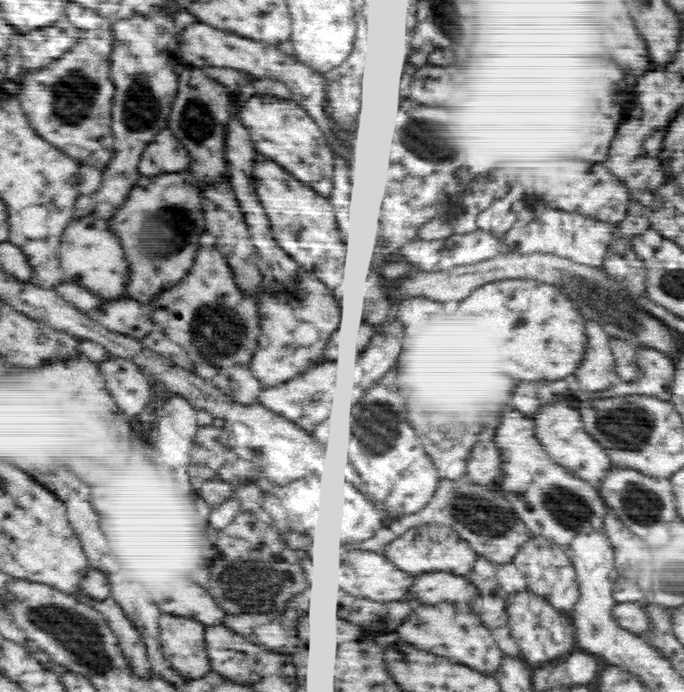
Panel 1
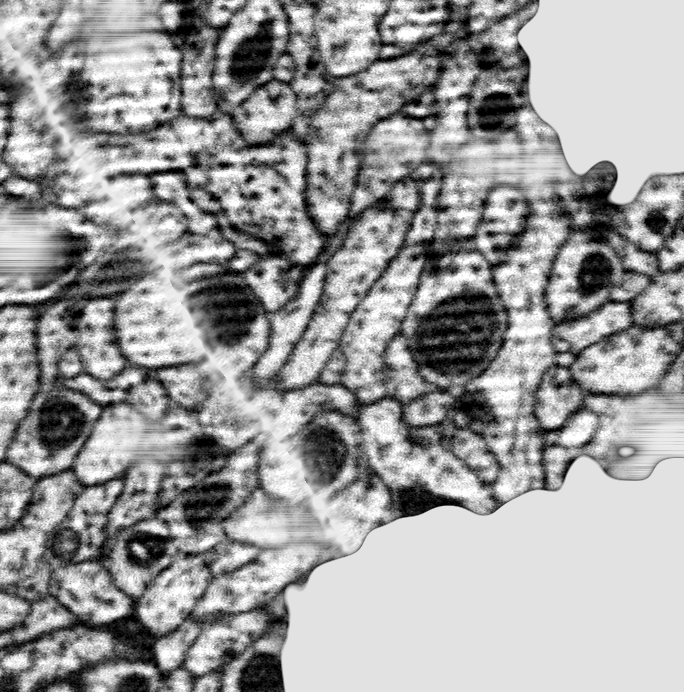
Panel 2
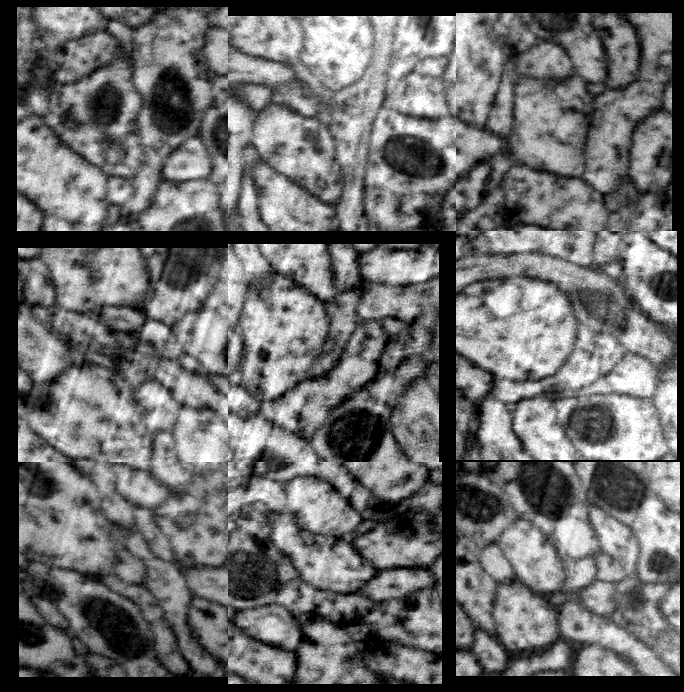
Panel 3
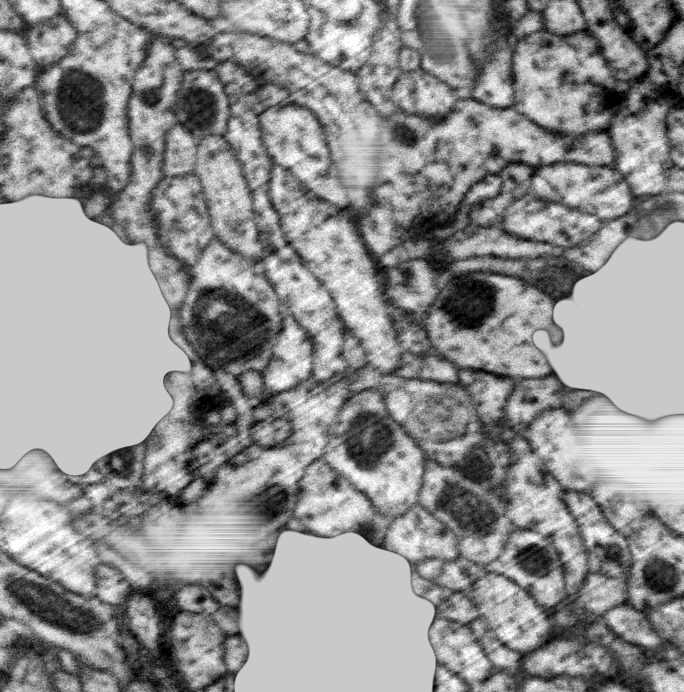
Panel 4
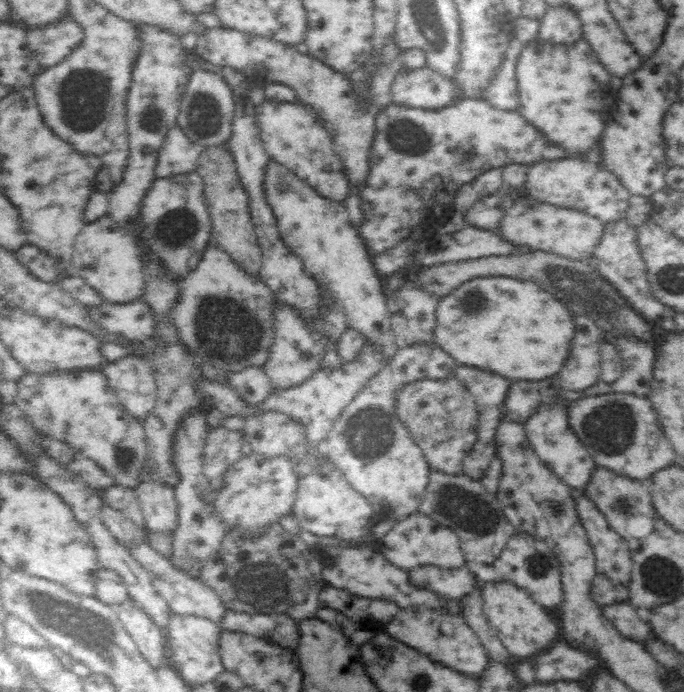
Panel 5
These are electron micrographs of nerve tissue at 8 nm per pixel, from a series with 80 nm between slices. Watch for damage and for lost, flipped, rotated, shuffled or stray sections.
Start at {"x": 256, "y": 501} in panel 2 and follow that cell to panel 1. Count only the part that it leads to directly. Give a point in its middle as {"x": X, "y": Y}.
{"x": 430, "y": 549}

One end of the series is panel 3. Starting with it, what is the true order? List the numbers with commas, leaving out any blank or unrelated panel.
3, 1, 5, 4, 2

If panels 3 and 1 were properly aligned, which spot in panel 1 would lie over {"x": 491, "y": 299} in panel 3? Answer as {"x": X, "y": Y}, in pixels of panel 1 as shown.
{"x": 507, "y": 302}

